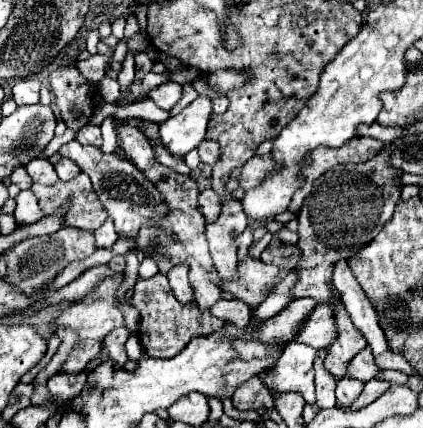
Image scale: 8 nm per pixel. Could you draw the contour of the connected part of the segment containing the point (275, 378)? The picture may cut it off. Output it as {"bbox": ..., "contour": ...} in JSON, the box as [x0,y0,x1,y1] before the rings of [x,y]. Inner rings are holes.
{"bbox":[262,341,316,403],"contour":[[[292,341],[284,347],[280,359],[274,369],[262,377],[264,387],[276,391],[292,391],[300,393],[306,403],[314,403],[314,369],[312,361],[316,357],[316,349]]]}

